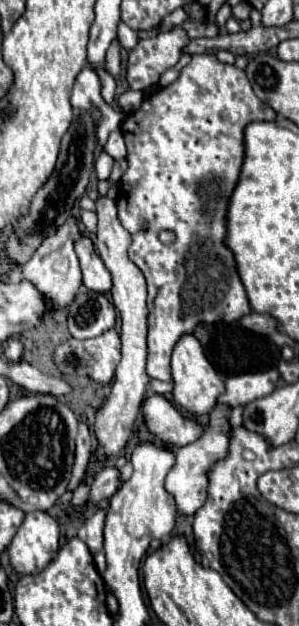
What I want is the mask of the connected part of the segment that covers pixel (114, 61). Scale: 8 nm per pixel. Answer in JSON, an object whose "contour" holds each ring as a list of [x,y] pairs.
{"contour":[[[113,40],[111,46],[109,46],[109,50],[107,50],[107,60],[105,60],[107,72],[109,72],[111,76],[115,76],[115,78],[117,78],[119,72],[121,72],[121,68],[119,68],[119,50],[121,50],[119,40]]]}

